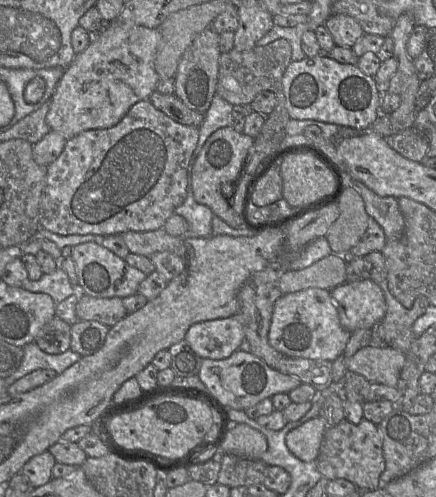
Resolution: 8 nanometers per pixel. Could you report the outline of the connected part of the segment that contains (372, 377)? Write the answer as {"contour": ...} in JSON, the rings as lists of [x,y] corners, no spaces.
{"contour":[[[368,345],[348,358],[349,372],[360,374],[370,383],[397,387],[406,353],[386,345]]]}

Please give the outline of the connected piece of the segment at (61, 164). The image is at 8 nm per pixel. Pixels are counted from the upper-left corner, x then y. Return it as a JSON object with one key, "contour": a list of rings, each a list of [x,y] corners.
{"contour":[[[142,100],[134,104],[127,114],[122,118],[122,120],[116,124],[115,126],[111,128],[106,128],[106,129],[92,129],[92,130],[87,130],[79,133],[78,135],[66,140],[65,147],[60,154],[60,156],[52,162],[48,167],[47,167],[47,180],[46,180],[46,186],[44,188],[44,191],[41,196],[40,204],[39,204],[39,223],[40,227],[46,230],[49,230],[51,232],[60,234],[60,235],[87,235],[87,234],[94,234],[94,235],[101,235],[101,236],[108,236],[108,235],[114,235],[114,234],[122,234],[124,232],[128,231],[136,231],[136,232],[147,232],[147,231],[154,231],[158,230],[160,228],[163,228],[166,221],[168,218],[175,213],[175,209],[180,206],[186,199],[187,197],[187,170],[188,170],[188,165],[191,159],[191,156],[197,146],[197,142],[199,139],[199,127],[194,127],[194,126],[188,126],[184,125],[181,123],[178,123],[171,119],[169,116],[167,116],[165,113],[161,112],[157,108],[153,106],[153,104],[149,100]]]}

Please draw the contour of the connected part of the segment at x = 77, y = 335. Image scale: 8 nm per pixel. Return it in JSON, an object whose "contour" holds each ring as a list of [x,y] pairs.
{"contour":[[[78,320],[71,325],[70,350],[81,356],[95,353],[103,346],[109,328],[97,321]]]}

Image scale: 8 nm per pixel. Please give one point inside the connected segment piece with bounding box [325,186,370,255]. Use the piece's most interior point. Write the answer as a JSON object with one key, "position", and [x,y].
{"position":[349,228]}

